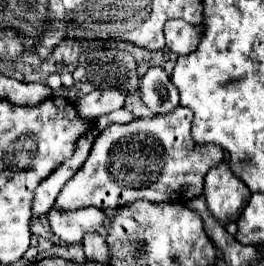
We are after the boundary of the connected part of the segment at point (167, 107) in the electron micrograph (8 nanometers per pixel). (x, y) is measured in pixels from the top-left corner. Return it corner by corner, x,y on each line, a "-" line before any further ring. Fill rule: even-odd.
150,66
140,84
142,100
152,114
168,114
178,106
178,90
160,66

